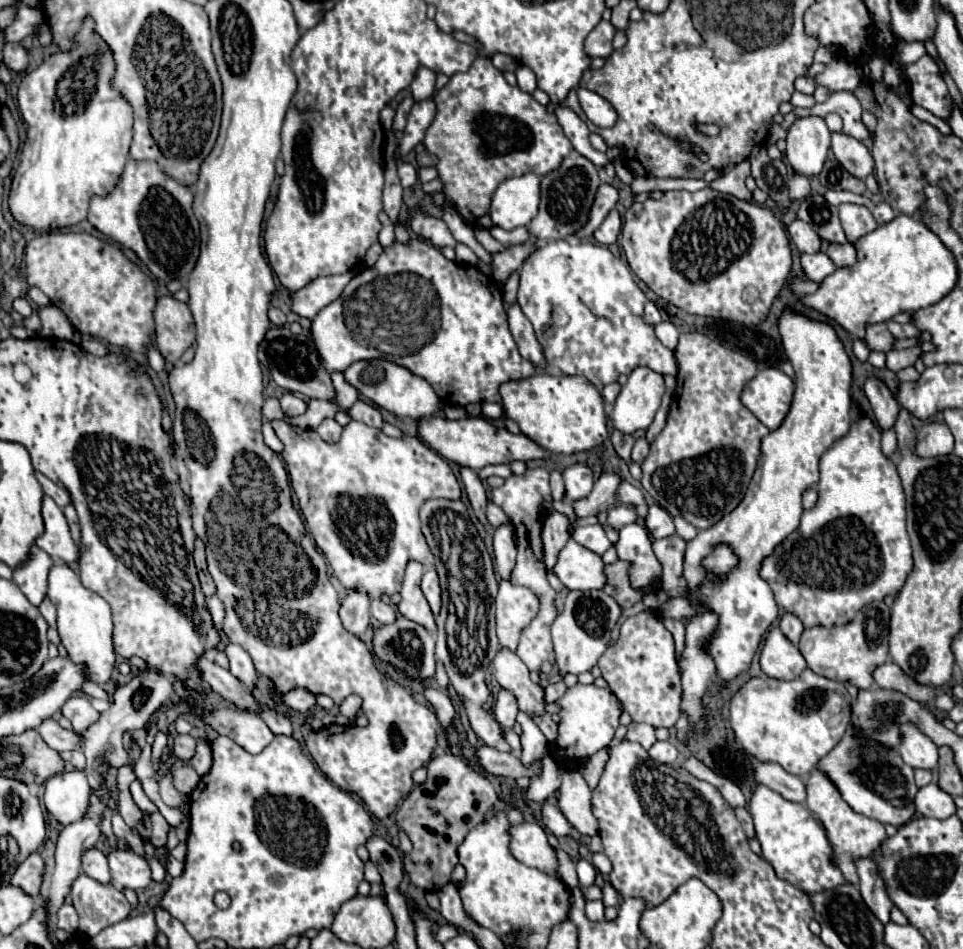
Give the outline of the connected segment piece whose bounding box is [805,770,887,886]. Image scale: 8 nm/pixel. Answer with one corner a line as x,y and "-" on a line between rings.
813,770
807,778
807,808
817,816
817,820
823,824
825,828
825,834
827,834
827,840
833,848
833,862
835,866
843,872
845,880
851,882
851,884
859,884
859,876
857,876
857,868
855,868
855,862
861,860
861,858
871,858
875,856
873,852
879,848
879,844
883,844
883,840
887,838
885,834
885,828
881,822
877,820
871,820
863,814
857,814
849,808
849,804
841,798
841,794
837,792
837,788
831,784
831,780
819,772
819,770

